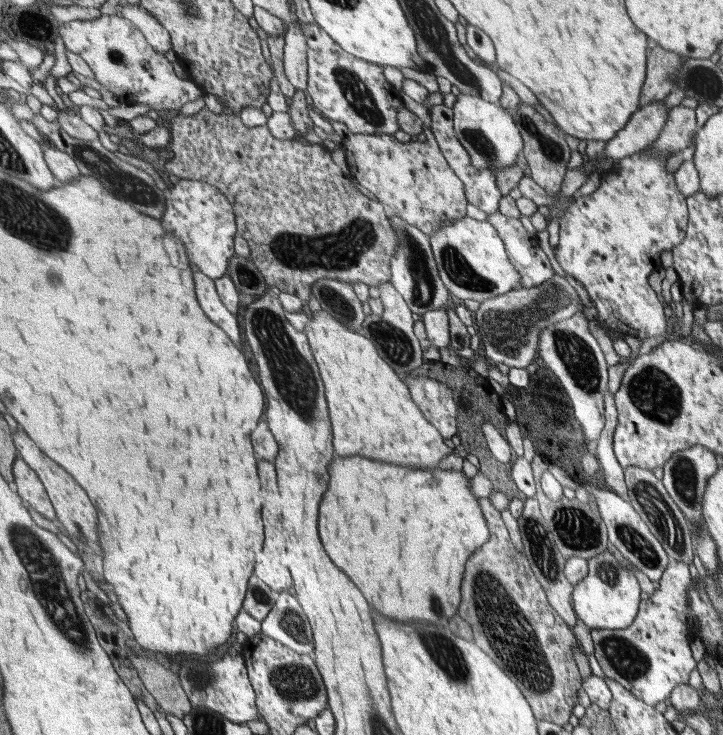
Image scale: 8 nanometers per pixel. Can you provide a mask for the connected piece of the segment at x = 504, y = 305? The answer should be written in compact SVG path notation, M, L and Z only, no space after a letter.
M559 275L538 287L525 289L521 286L507 295L484 300L475 312L475 318L477 333L485 347L485 359L495 365L533 369L541 349L543 329L575 316L580 308L579 294L565 277Z

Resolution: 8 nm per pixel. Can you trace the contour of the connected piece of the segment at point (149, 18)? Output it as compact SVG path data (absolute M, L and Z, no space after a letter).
M120 1L116 8L121 12L120 16L132 20L144 32L151 46L159 54L167 54L169 50L174 50L174 40L169 29L165 28L165 25L140 3L130 4L130 2Z

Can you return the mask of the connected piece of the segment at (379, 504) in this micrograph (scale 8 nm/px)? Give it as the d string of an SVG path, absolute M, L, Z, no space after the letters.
M337 454L337 457L329 466L329 476L331 476L331 481L329 481L330 490L326 492L326 496L322 500L322 506L320 506L319 530L324 547L331 560L339 568L342 568L343 572L346 572L350 579L362 589L372 608L381 612L383 617L387 616L387 618L401 620L401 622L431 622L431 624L437 624L437 626L449 626L449 618L455 616L459 612L459 604L463 604L463 576L467 572L467 561L471 560L473 552L477 551L490 539L490 528L479 498L469 488L471 479L467 478L462 471L439 470L439 468L411 469L409 466L381 462L357 454L355 456L340 456Z

